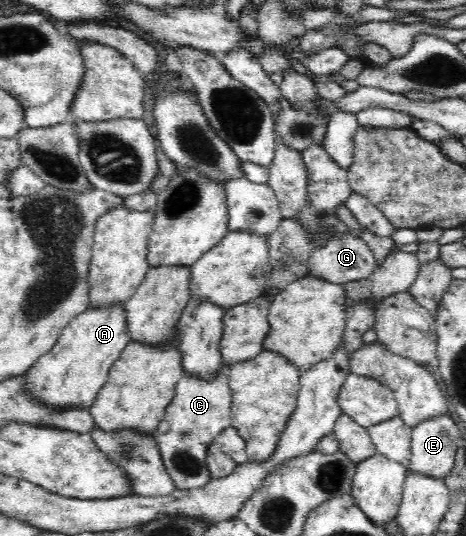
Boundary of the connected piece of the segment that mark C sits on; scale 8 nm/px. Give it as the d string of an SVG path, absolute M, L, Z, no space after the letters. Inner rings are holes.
M221 362L212 380L184 373L175 387L175 395L167 406L165 417L153 433L167 473L177 489L202 488L212 480L206 464L208 445L231 426L232 395L227 381L230 369L231 365Z

